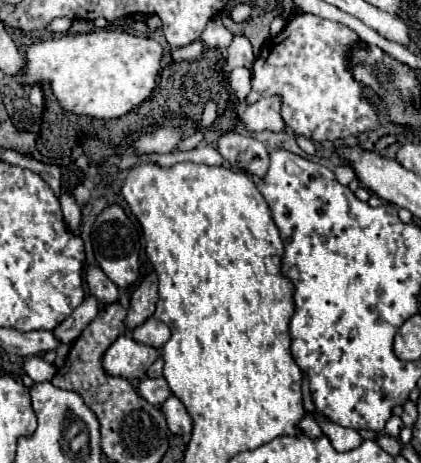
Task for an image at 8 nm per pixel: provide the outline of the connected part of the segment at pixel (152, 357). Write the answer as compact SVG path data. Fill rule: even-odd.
M120 334L118 340L104 352L102 368L108 376L126 380L144 380L148 368L156 362L158 350L134 342L130 334Z

